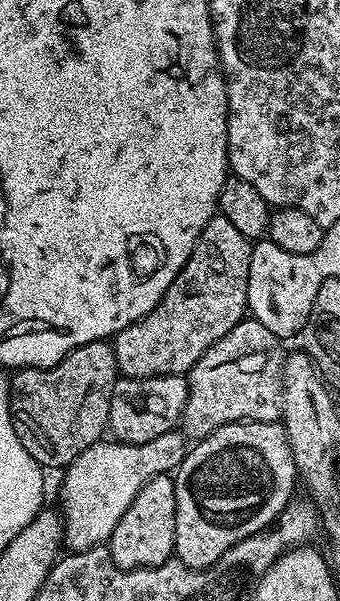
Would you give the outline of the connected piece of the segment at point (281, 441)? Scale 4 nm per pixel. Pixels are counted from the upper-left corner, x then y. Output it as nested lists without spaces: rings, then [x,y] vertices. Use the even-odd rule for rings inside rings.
[[[280,421],[232,422],[221,426],[213,434],[200,439],[197,446],[186,453],[175,471],[175,557],[183,564],[198,568],[212,568],[225,557],[235,544],[252,534],[273,525],[281,509],[294,497],[293,485],[298,485],[297,465],[291,452],[289,438]]]

